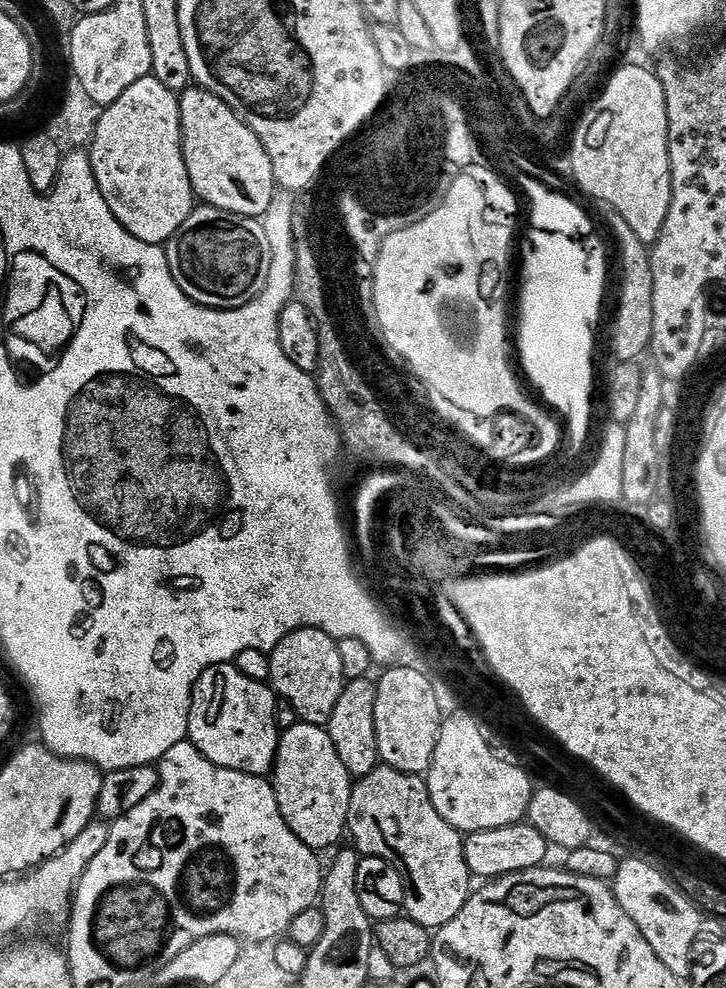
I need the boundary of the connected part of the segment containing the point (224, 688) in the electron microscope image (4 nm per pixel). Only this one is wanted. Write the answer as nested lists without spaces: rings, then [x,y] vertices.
[[[235,663],[207,668],[192,690],[188,740],[210,762],[226,770],[267,777],[276,762],[281,729],[276,729],[278,697],[263,680],[246,678]]]

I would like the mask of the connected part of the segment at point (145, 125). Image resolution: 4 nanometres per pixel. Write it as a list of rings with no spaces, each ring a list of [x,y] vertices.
[[[151,74],[134,82],[134,86],[130,86],[122,98],[101,111],[96,132],[92,135],[90,155],[98,190],[102,190],[102,198],[106,198],[114,218],[118,218],[121,226],[134,238],[147,244],[167,245],[178,226],[190,218],[194,207],[192,183],[184,161],[184,139],[180,129],[180,102],[177,93],[166,90],[166,86],[162,86],[162,82],[158,82]]]

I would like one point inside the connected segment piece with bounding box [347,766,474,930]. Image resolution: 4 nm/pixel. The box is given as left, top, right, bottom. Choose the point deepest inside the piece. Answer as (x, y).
(391, 817)

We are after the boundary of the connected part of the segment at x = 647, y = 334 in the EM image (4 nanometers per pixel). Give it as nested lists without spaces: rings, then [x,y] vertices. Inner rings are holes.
[[[595,201],[594,206],[608,215],[608,222],[620,244],[622,250],[622,288],[620,290],[620,304],[616,312],[616,328],[614,330],[614,350],[623,363],[631,363],[651,347],[653,338],[653,272],[646,272],[647,264],[644,259],[649,257],[647,245],[634,234],[634,230],[627,225],[620,214],[612,211],[608,202]]]

